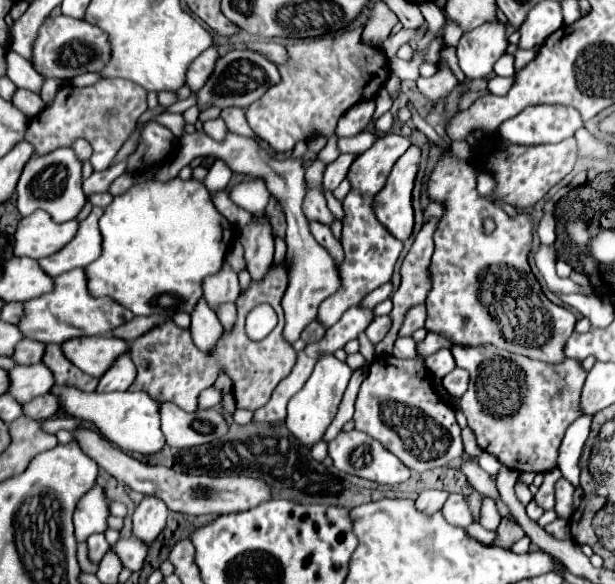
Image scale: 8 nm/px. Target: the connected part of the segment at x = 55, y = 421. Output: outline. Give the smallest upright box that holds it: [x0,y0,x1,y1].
[42,416,82,434]

